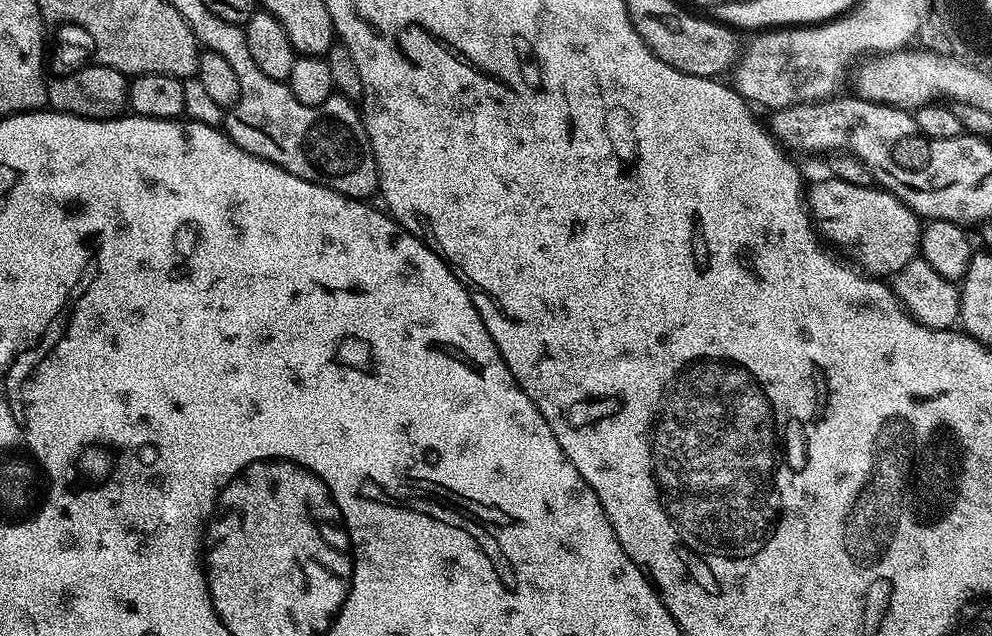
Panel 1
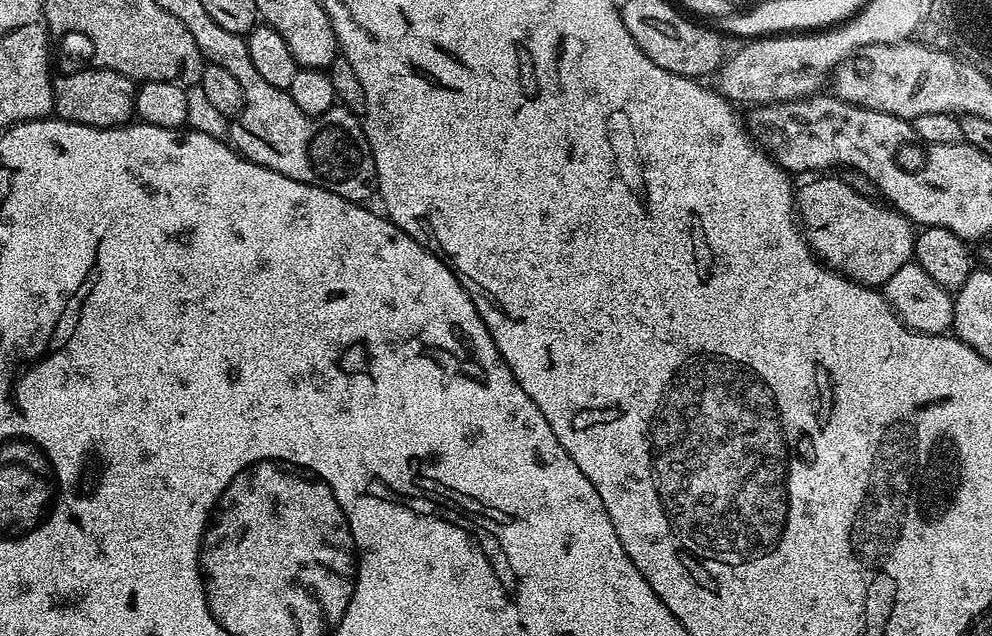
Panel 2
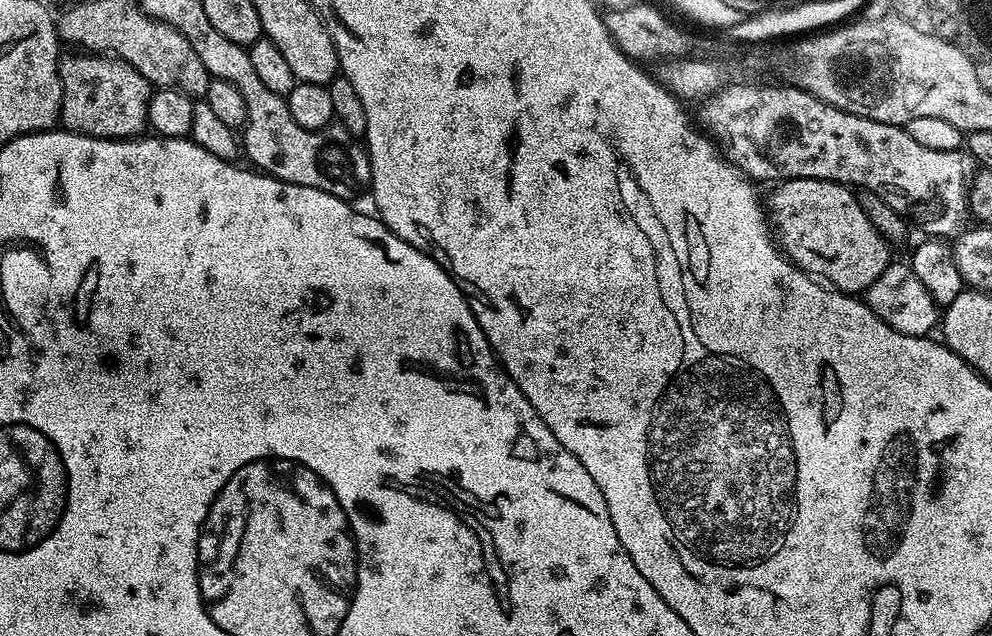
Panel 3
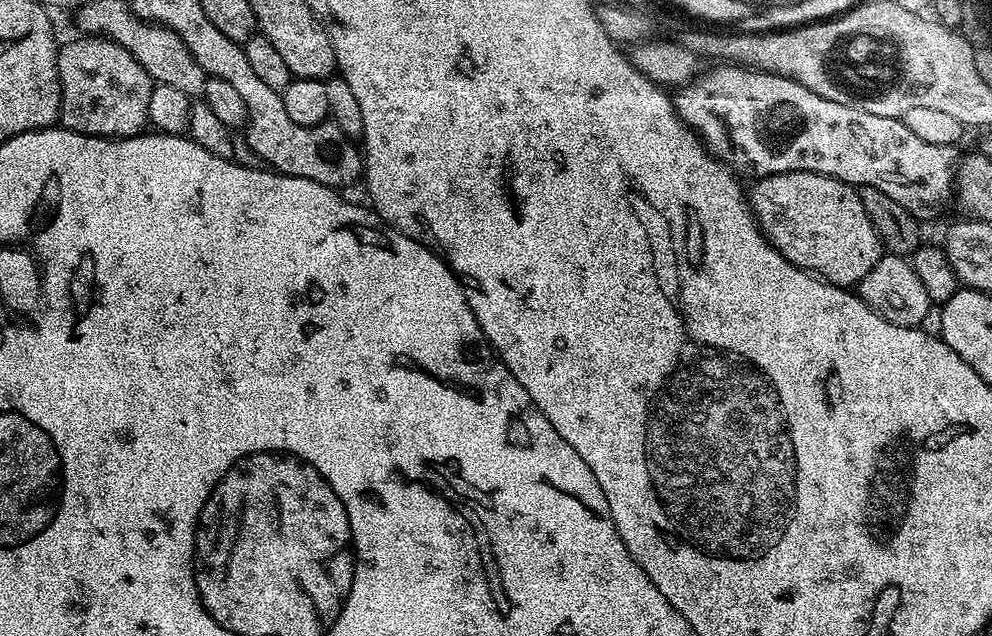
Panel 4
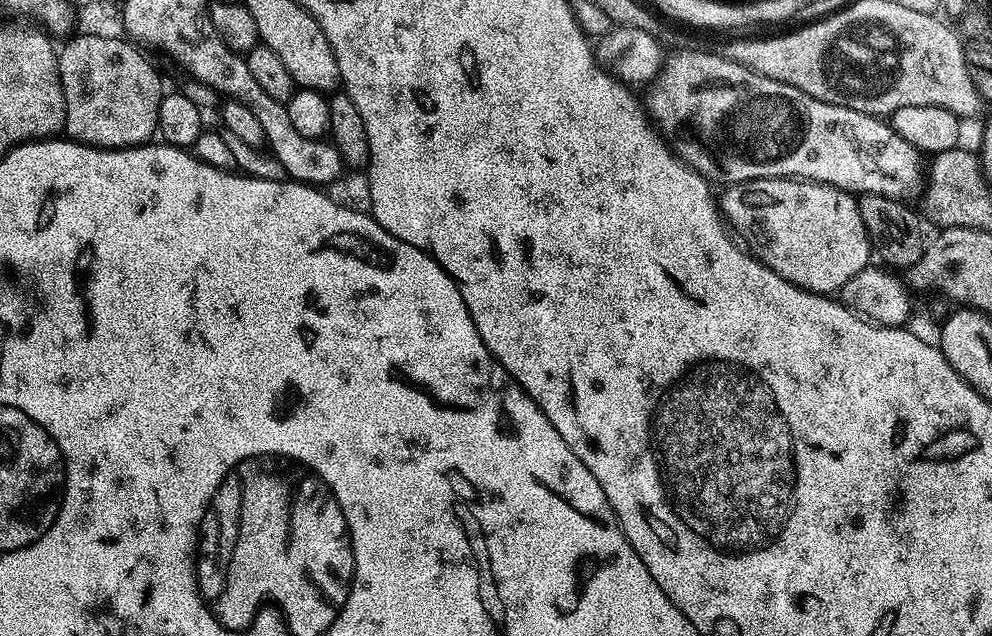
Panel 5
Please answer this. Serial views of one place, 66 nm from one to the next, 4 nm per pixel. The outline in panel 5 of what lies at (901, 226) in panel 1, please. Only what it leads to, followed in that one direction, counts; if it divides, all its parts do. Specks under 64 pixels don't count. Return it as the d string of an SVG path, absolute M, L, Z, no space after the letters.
M786 176L747 180L744 184L725 189L720 204L731 227L748 239L747 247L763 263L770 265L779 276L794 282L799 288L805 288L808 292L836 294L842 286L846 286L846 282L850 282L850 278L869 267L871 260L868 259L873 259L874 247L862 214L859 213L858 199L853 193L829 184L820 184L817 180L798 180Z

